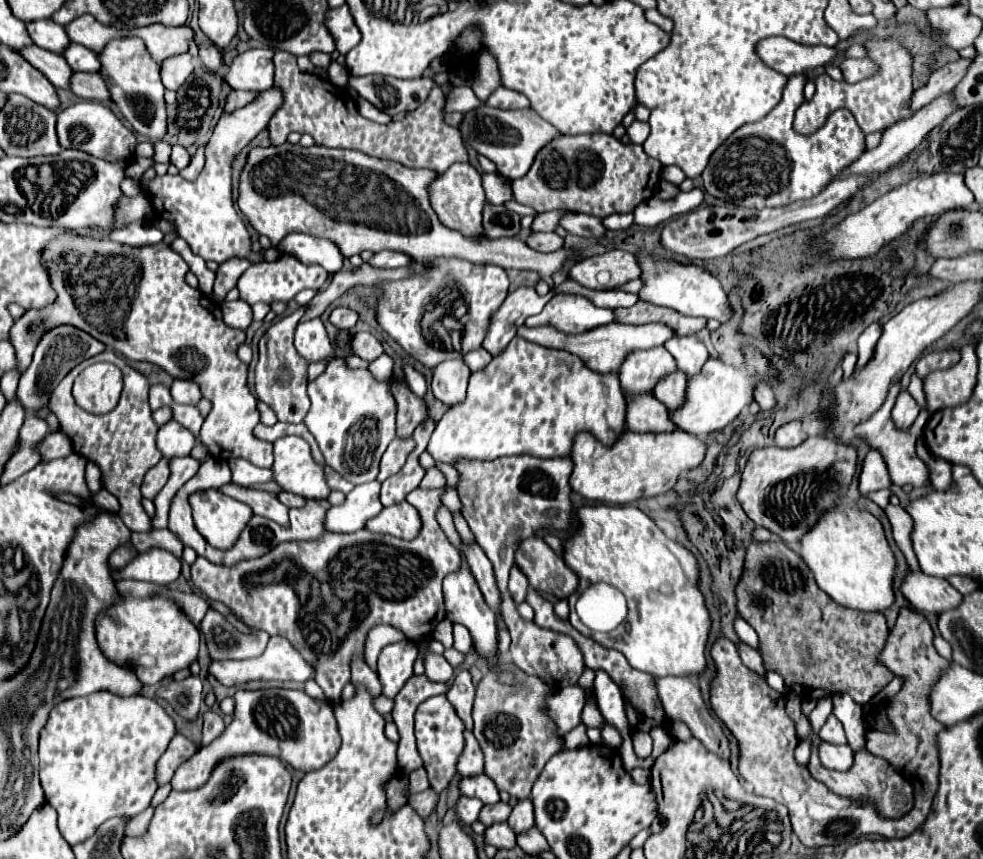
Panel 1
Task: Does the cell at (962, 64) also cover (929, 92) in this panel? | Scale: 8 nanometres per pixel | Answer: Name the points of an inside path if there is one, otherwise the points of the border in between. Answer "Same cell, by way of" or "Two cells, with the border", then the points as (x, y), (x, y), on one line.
Same cell, by way of (946, 80)

